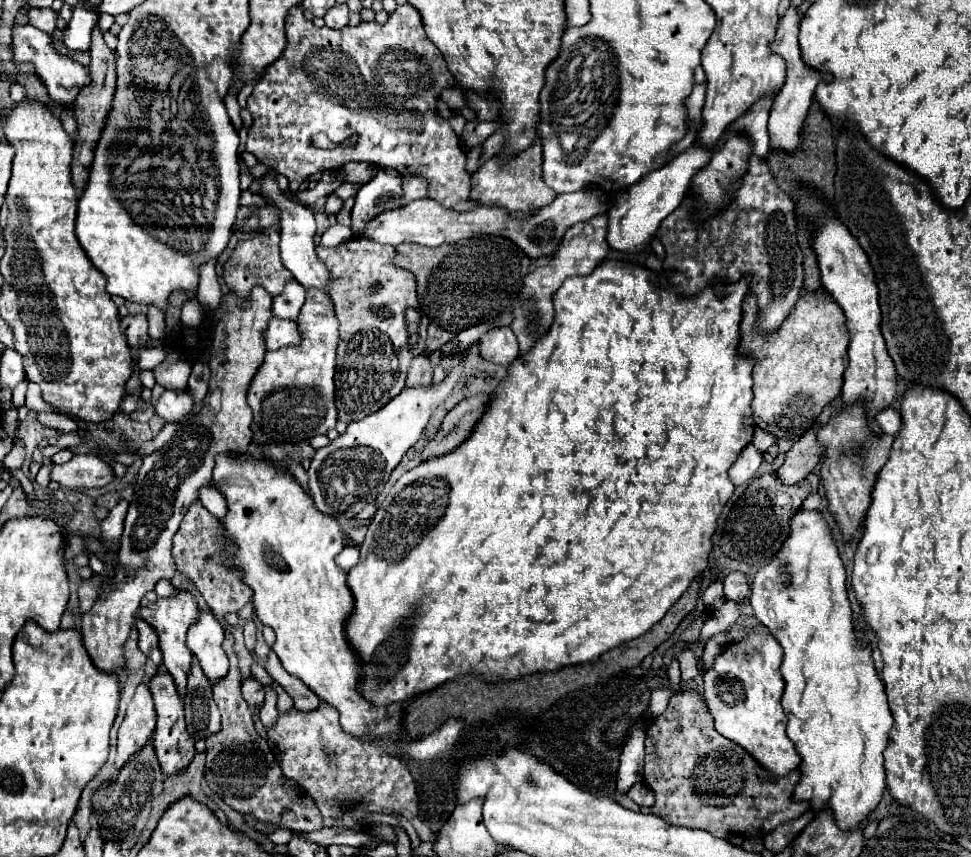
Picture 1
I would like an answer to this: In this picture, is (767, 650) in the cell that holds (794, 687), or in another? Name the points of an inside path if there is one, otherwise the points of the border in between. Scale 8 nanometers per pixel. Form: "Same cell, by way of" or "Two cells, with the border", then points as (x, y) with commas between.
Two cells, with the border (761, 625), (769, 629), (769, 632), (777, 639), (784, 652), (780, 671), (785, 681), (785, 687), (781, 704), (785, 714), (787, 714), (787, 726)

